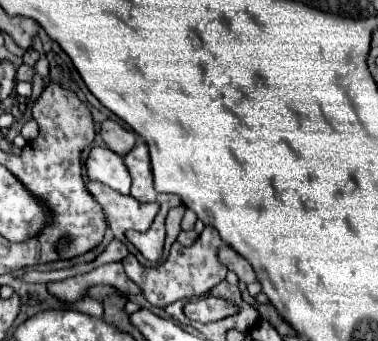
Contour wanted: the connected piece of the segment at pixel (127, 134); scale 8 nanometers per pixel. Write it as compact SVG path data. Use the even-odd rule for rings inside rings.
M106 119L102 123L100 135L102 135L104 143L118 155L126 155L136 145L136 135L112 119Z

